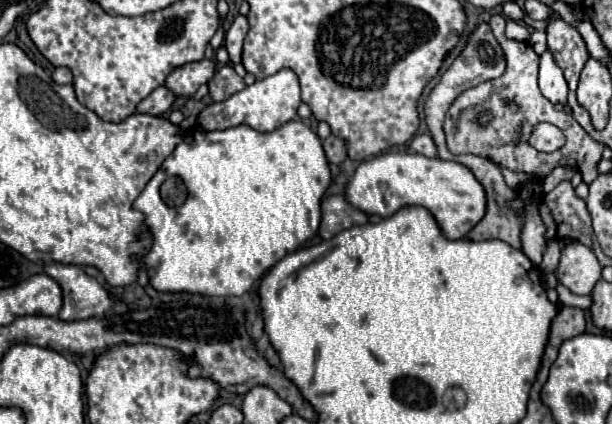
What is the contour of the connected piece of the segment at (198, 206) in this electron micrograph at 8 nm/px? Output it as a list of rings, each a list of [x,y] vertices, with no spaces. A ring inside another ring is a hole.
[[[287,121],[285,125],[281,125],[279,129],[275,129],[271,133],[259,133],[259,131],[251,129],[249,125],[237,125],[237,127],[229,127],[229,129],[223,129],[223,131],[197,131],[197,129],[187,131],[183,135],[183,141],[163,161],[159,171],[151,177],[147,187],[141,191],[141,195],[133,203],[133,207],[145,215],[143,223],[149,229],[151,239],[153,239],[149,251],[145,255],[141,255],[141,263],[147,269],[149,283],[153,285],[153,289],[163,291],[163,293],[187,291],[187,293],[201,293],[201,295],[207,295],[207,297],[215,297],[215,295],[229,297],[229,295],[247,293],[261,279],[261,275],[269,267],[273,267],[273,263],[281,261],[285,255],[297,251],[309,239],[313,239],[313,235],[317,233],[319,221],[321,221],[319,203],[321,203],[325,189],[329,187],[329,181],[331,181],[331,171],[329,171],[329,165],[327,165],[327,159],[325,159],[325,151],[321,151],[321,139],[301,121]]]

